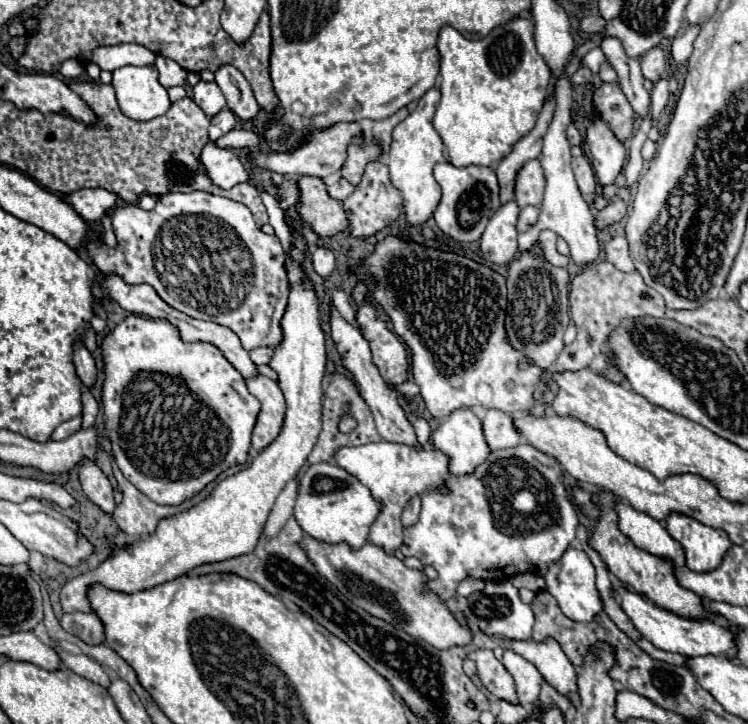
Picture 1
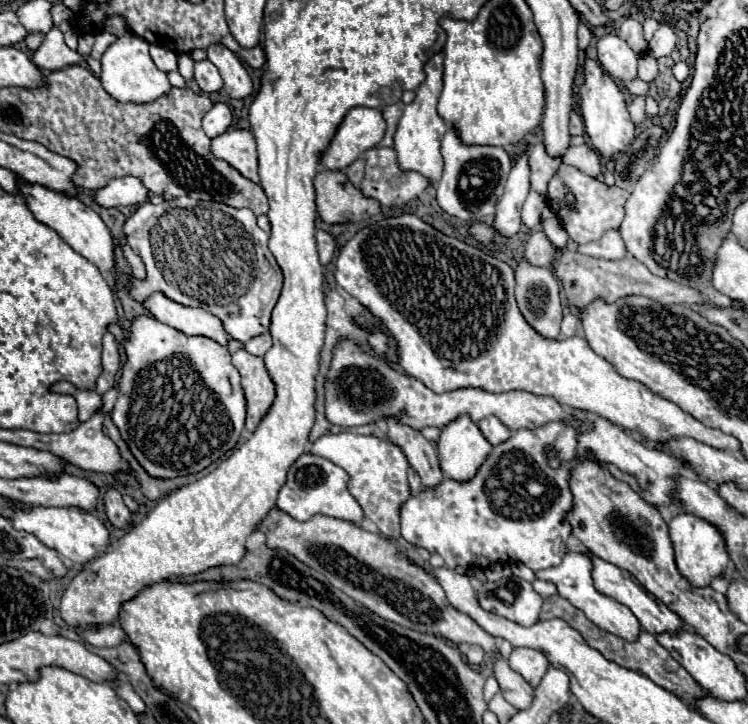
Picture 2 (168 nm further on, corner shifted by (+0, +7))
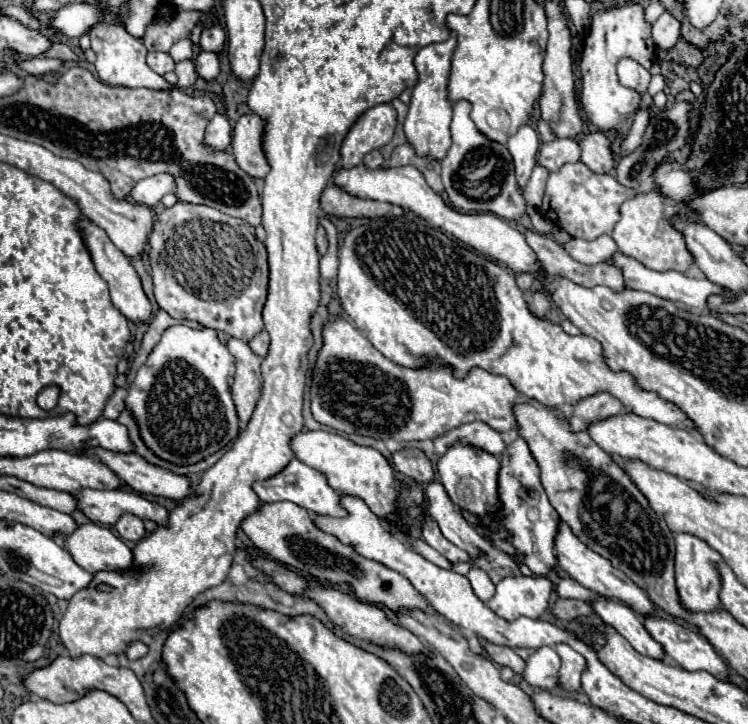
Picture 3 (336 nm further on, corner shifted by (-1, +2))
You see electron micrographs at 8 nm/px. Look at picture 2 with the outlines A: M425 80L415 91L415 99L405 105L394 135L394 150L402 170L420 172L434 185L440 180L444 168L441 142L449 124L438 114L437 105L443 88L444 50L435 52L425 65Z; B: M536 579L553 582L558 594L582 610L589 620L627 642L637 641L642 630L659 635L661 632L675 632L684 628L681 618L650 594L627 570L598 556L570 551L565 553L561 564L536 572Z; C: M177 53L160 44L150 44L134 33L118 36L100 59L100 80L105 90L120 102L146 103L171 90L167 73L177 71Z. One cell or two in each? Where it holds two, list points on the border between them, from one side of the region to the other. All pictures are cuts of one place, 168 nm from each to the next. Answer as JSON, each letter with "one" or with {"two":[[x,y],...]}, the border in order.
{"A":"one","B":{"two":[[590,555],[592,584],[604,595],[608,595],[626,605],[643,629]]},"C":{"two":[[150,44],[150,58],[157,67],[166,73]]}}

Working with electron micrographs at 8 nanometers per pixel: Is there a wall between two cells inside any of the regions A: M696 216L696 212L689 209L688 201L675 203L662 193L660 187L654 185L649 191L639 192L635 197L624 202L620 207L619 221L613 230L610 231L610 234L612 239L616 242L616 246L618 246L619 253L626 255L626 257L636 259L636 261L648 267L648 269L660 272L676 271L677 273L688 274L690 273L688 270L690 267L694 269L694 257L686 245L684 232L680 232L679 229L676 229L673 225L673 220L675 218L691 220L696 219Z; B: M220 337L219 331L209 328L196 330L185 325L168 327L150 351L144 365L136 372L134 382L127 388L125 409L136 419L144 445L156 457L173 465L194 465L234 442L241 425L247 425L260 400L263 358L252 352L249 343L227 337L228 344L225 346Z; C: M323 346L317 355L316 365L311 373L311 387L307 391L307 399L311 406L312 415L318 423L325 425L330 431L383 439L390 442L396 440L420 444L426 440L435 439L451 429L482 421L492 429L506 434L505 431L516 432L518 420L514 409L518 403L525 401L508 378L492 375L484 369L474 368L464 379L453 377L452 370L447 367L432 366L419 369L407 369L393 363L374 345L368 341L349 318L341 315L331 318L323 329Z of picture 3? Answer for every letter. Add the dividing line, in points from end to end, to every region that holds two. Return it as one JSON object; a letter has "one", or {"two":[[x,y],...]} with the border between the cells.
{"A":"one","B":{"two":[[227,346],[226,348],[234,360],[234,374],[230,391],[240,425]]},"C":"one"}

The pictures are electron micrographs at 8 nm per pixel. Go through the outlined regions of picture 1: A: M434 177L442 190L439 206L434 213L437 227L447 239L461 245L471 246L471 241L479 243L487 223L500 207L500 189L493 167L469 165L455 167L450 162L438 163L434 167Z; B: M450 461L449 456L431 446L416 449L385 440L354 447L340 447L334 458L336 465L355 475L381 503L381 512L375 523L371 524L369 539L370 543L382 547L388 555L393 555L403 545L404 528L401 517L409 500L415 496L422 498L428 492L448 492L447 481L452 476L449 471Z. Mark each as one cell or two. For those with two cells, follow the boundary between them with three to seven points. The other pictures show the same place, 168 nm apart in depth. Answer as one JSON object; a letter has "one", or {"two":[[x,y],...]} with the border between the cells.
{"A":"one","B":"one"}

